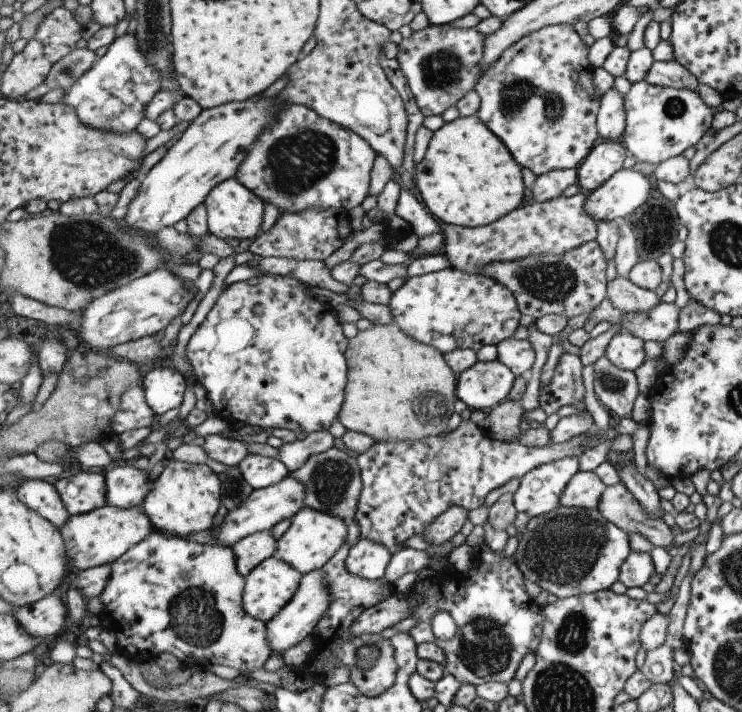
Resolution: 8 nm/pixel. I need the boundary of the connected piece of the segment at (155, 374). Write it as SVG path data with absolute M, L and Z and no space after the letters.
M166 366L147 370L143 378L147 402L157 415L165 414L183 404L187 380L177 369Z

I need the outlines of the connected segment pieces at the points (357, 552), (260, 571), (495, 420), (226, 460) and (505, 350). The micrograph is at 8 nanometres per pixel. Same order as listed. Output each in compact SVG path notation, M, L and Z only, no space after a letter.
M360 539L350 550L347 566L357 576L382 579L393 558L392 552L383 545L369 539Z
M277 554L261 563L251 575L246 577L244 590L244 609L257 620L268 623L275 619L300 590L303 574L289 561L284 561Z
M505 401L490 412L483 421L483 426L501 437L504 441L519 441L521 435L521 422L523 422L524 410L521 401Z
M219 433L204 437L201 447L209 458L229 467L238 467L251 454L247 443L229 439Z
M509 337L496 345L497 358L504 362L517 376L528 375L535 364L535 350L529 340Z

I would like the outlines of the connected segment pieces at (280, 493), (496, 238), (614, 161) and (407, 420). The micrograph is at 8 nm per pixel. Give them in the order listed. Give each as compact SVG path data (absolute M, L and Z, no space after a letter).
M290 474L285 480L264 489L254 489L253 494L234 511L230 511L224 524L211 530L216 534L216 544L232 547L246 536L261 531L271 531L282 520L292 519L306 506L306 484Z
M578 192L572 197L557 197L550 201L531 201L510 212L503 219L482 227L464 227L441 223L444 235L443 252L452 268L468 273L483 273L484 266L499 261L514 261L531 255L562 255L585 244L597 241L598 224L584 209L587 196Z
M619 141L599 142L578 168L578 182L589 192L596 191L623 169L628 148Z
M393 322L372 326L350 338L346 355L348 386L339 420L347 431L368 434L376 441L416 441L431 435L440 435L447 430L449 418L455 412L453 404L458 399L456 392L459 376L438 348L415 340L400 324Z

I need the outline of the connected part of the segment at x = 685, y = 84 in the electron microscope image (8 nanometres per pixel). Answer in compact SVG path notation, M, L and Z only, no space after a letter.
M675 58L670 61L655 61L646 80L660 87L700 92L700 80Z

